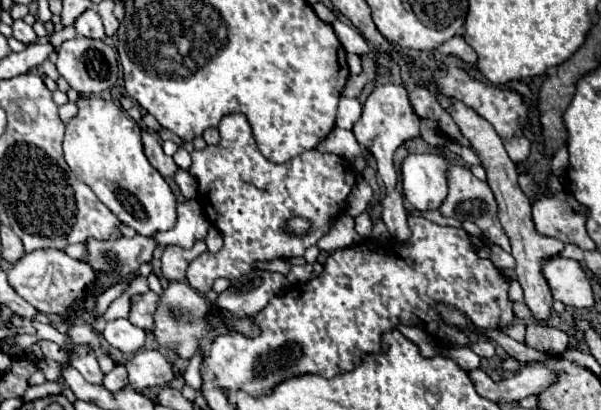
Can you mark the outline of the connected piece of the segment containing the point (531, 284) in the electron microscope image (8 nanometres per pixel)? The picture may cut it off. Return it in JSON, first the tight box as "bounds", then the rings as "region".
{"bounds":[439,97,565,321],"region":[[[439,97],[443,109],[447,109],[455,123],[459,125],[461,133],[469,139],[473,151],[481,157],[483,167],[487,171],[487,183],[495,193],[495,199],[499,203],[499,221],[511,241],[513,247],[513,257],[515,257],[515,271],[519,277],[519,283],[525,291],[525,303],[529,305],[529,309],[533,311],[533,317],[537,321],[545,321],[549,317],[551,305],[553,305],[553,295],[551,289],[547,287],[547,279],[543,279],[543,263],[547,263],[547,259],[559,255],[563,251],[565,244],[561,243],[559,239],[553,237],[545,237],[539,235],[535,231],[535,223],[531,217],[531,201],[525,197],[525,193],[521,191],[519,183],[517,183],[517,167],[515,163],[509,159],[503,141],[499,139],[499,135],[495,133],[495,129],[491,127],[491,123],[487,123],[483,117],[479,117],[473,109],[465,107],[461,101],[457,99],[449,99],[449,97]]]}

